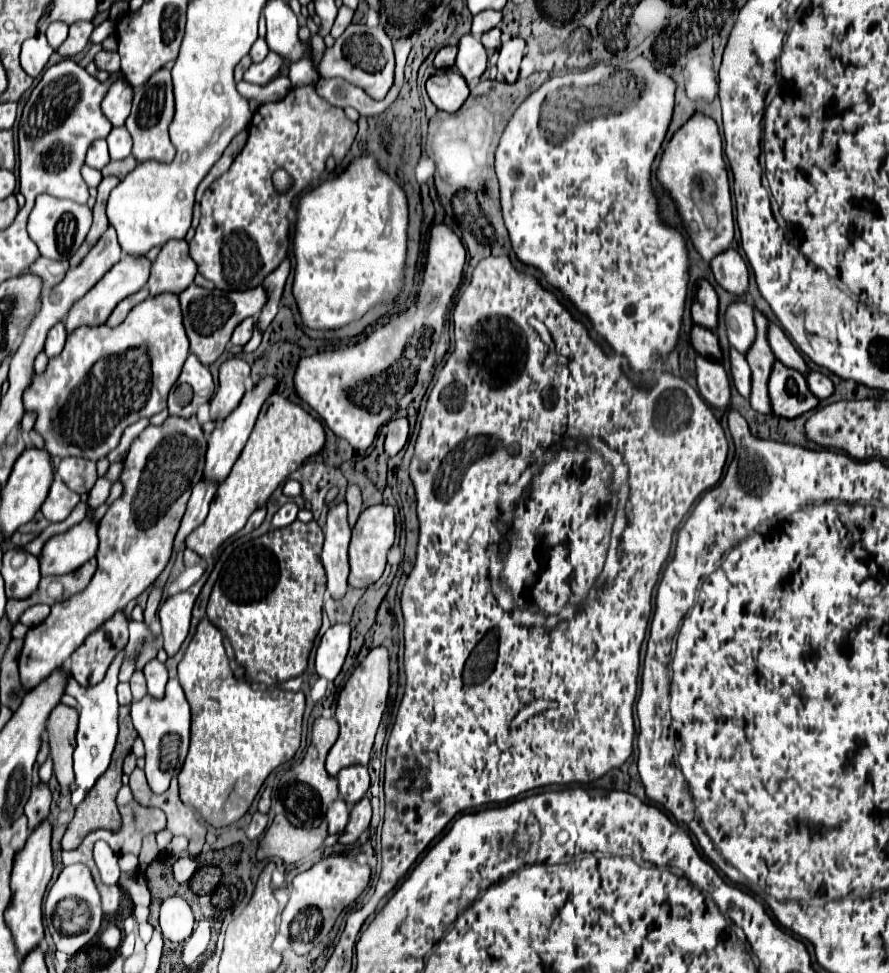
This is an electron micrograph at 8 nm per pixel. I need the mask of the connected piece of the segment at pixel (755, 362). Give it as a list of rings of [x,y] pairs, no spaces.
[[[753,309],[755,317],[755,327],[757,327],[757,337],[749,351],[745,353],[745,359],[751,367],[751,407],[759,413],[771,413],[769,405],[769,395],[767,395],[767,379],[769,379],[769,369],[775,361],[775,355],[767,343],[767,317],[759,311]]]

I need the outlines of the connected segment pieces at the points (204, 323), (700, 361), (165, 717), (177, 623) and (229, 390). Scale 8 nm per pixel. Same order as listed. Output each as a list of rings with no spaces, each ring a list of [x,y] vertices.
[[[189,285],[185,291],[179,293],[179,301],[181,301],[183,325],[191,343],[191,353],[197,355],[205,367],[209,367],[213,361],[217,361],[223,355],[233,329],[243,319],[261,313],[267,295],[263,287],[237,293],[237,291],[219,291],[219,289],[203,289],[197,285]]]
[[[697,355],[695,365],[697,365],[695,369],[697,387],[701,397],[717,409],[727,409],[731,403],[731,389],[723,365],[719,361],[705,359],[703,355]]]
[[[169,679],[163,699],[155,699],[151,695],[145,695],[141,701],[133,703],[131,705],[131,719],[133,719],[135,731],[139,733],[139,737],[145,743],[145,751],[147,751],[145,775],[147,775],[149,787],[155,793],[163,793],[169,787],[171,777],[183,767],[183,761],[185,761],[185,755],[189,749],[191,715],[189,715],[189,703],[179,681]]]
[[[203,579],[197,581],[189,591],[181,591],[181,593],[169,597],[157,613],[161,627],[163,627],[165,651],[169,657],[173,657],[179,651],[179,647],[183,645],[183,641],[189,633],[191,609],[193,609],[193,603],[195,603],[201,587],[203,587]]]
[[[233,357],[221,365],[219,391],[211,399],[211,419],[215,423],[223,421],[241,403],[245,395],[245,379],[249,373],[251,367],[241,357]]]

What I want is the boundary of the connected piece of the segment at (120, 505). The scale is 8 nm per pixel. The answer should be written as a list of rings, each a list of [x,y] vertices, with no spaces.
[[[169,417],[163,425],[153,427],[149,425],[137,441],[133,441],[129,455],[125,459],[125,469],[119,481],[125,485],[123,495],[109,507],[109,511],[99,521],[99,551],[97,551],[97,573],[93,575],[89,587],[83,593],[73,595],[71,599],[57,603],[51,607],[51,615],[37,627],[31,627],[25,645],[19,657],[19,675],[25,687],[33,689],[43,679],[47,679],[57,667],[61,667],[71,653],[87,639],[87,635],[105,623],[117,609],[125,609],[131,599],[141,595],[165,569],[171,557],[173,537],[177,533],[177,525],[185,513],[185,505],[189,501],[191,489],[201,481],[201,469],[205,465],[205,449],[207,441],[195,417],[181,419]]]

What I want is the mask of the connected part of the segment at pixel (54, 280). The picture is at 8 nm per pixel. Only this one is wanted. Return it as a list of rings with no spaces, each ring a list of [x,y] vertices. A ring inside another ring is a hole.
[[[39,257],[39,261],[33,263],[33,267],[29,267],[25,273],[37,273],[45,281],[45,293],[49,293],[53,285],[63,281],[67,269],[69,269],[67,261],[53,261],[53,259]]]

